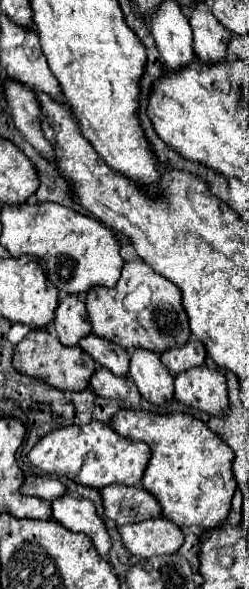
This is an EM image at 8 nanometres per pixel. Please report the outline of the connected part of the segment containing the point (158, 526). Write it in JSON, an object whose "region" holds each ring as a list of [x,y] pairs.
{"region":[[[163,517],[141,521],[141,523],[129,523],[117,527],[123,547],[141,559],[153,557],[153,555],[167,555],[177,553],[177,549],[183,545],[183,533],[181,529]]]}

